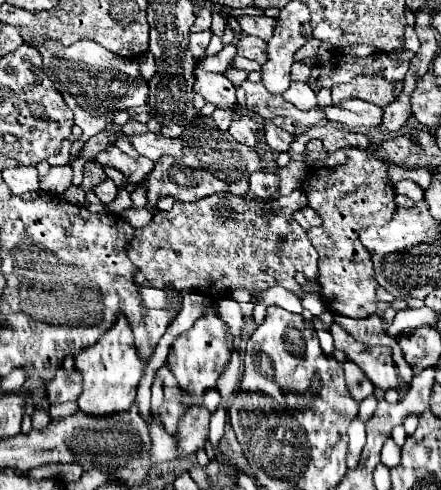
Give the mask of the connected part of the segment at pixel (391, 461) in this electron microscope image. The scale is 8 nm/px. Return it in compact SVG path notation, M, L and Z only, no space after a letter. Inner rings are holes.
M387 440L383 450L381 450L381 462L387 466L387 468L393 468L399 464L399 458L401 458L401 450L399 446L393 442L393 440Z

